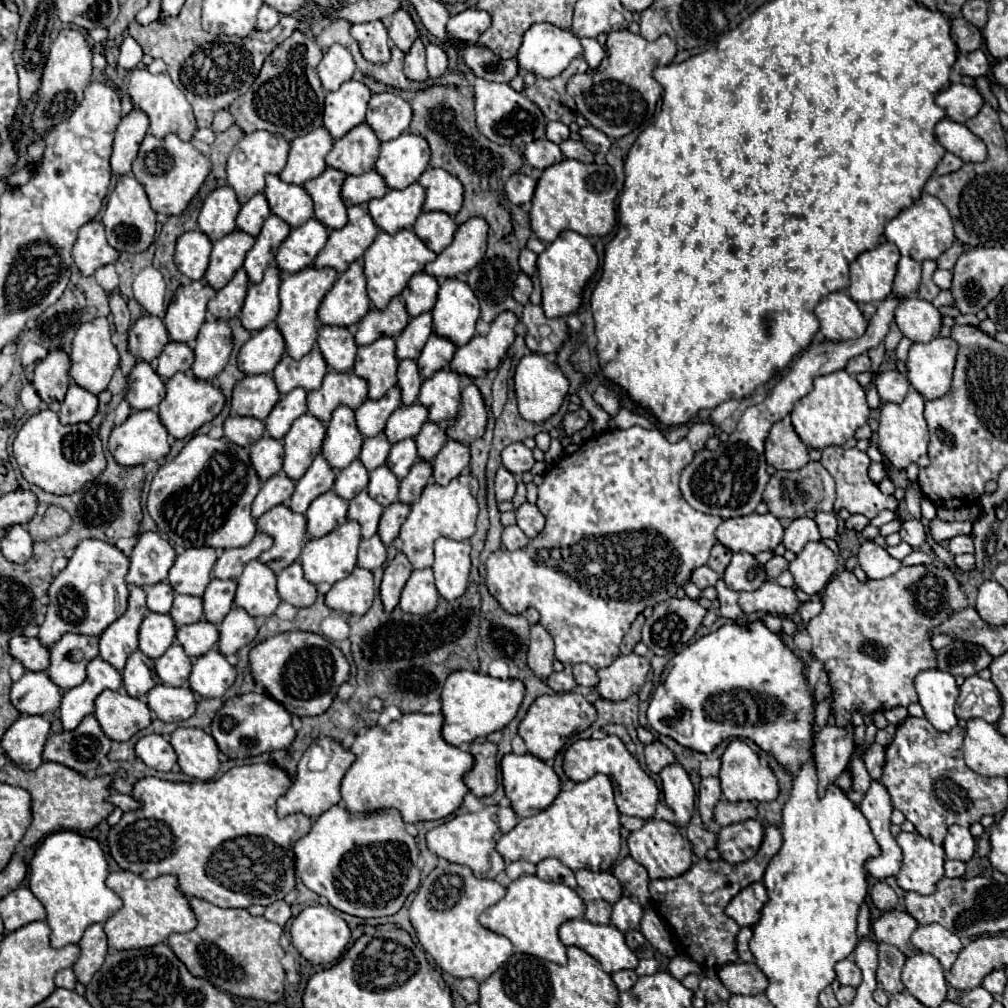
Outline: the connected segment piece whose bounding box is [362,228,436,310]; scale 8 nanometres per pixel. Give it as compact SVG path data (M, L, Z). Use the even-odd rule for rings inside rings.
M410 228L400 230L398 234L378 232L372 246L366 250L366 254L362 258L364 276L366 276L366 290L368 290L368 296L372 300L372 306L376 310L384 310L394 296L402 294L408 280L414 274L422 272L424 266L428 262L432 262L434 258L436 258L436 254L430 248L426 248L426 244Z

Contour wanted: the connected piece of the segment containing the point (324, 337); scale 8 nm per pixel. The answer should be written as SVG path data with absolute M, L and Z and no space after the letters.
M320 326L318 348L330 368L336 372L350 372L356 358L356 342L348 328Z

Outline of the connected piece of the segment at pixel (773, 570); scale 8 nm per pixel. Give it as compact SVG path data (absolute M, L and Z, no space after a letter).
M772 556L772 560L766 562L766 580L776 580L786 568L788 562L784 560L784 556Z

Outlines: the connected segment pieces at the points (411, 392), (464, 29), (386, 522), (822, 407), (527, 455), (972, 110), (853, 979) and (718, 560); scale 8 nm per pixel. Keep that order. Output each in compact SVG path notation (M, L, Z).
M402 360L398 364L398 388L402 394L402 404L412 406L420 392L422 378L418 374L418 366L414 360Z
M466 8L464 12L452 16L446 24L446 36L448 36L448 44L454 46L454 42L458 44L476 44L480 34L488 30L490 26L490 16L488 12L482 10L474 10L474 8Z
M400 502L390 504L388 508L384 508L382 518L380 518L380 526L378 526L378 536L380 536L380 540L382 540L386 546L388 546L392 540L398 538L400 526L402 526L402 522L406 520L408 512L410 512L410 506L400 504Z
M838 370L816 378L814 390L794 404L790 418L800 440L808 448L822 450L828 446L842 446L848 440L852 440L854 432L866 424L868 414L870 408L866 404L864 388L858 384L858 380L852 374L848 374L846 370Z
M522 442L508 444L502 450L502 466L506 470L510 470L514 476L520 476L520 474L528 472L534 464L536 464L536 460L532 456L532 450L528 450Z
M950 84L948 90L944 90L936 96L936 104L946 110L946 116L950 120L964 124L966 120L976 116L976 112L984 104L984 100L974 86Z
M846 958L846 960L840 960L836 964L836 976L838 976L838 982L844 984L844 986L858 986L862 976L860 976L860 968L854 964L852 958Z
M716 544L716 546L712 548L708 566L710 566L712 570L716 570L718 574L722 574L722 572L726 570L726 566L730 564L730 558L732 558L732 552L728 552L728 548L724 548L722 544Z

